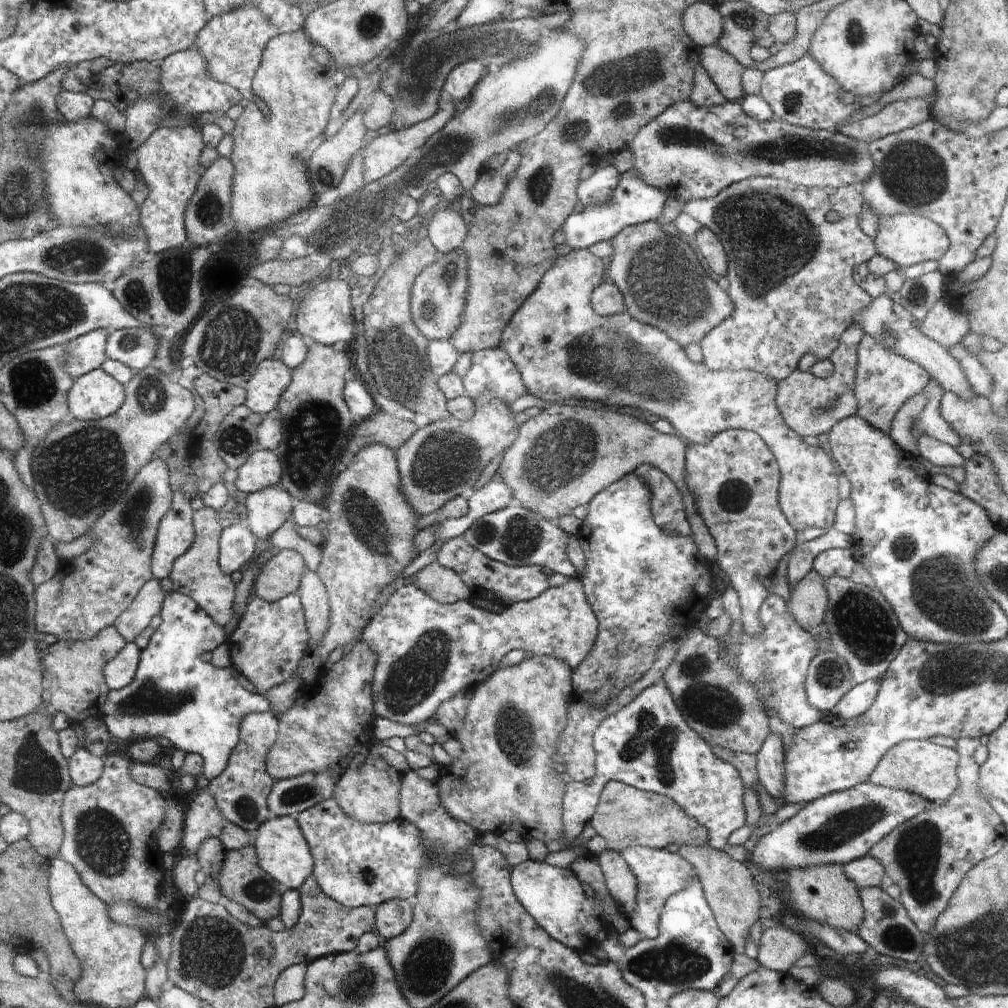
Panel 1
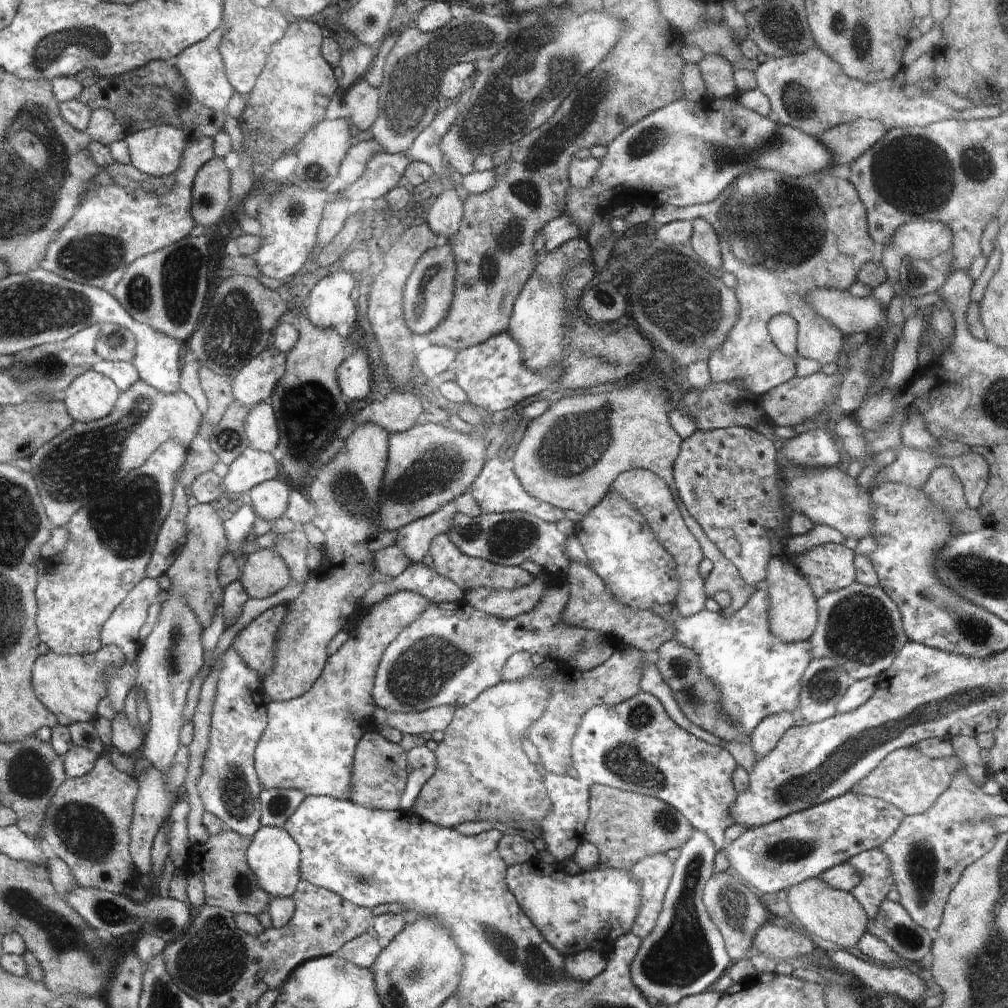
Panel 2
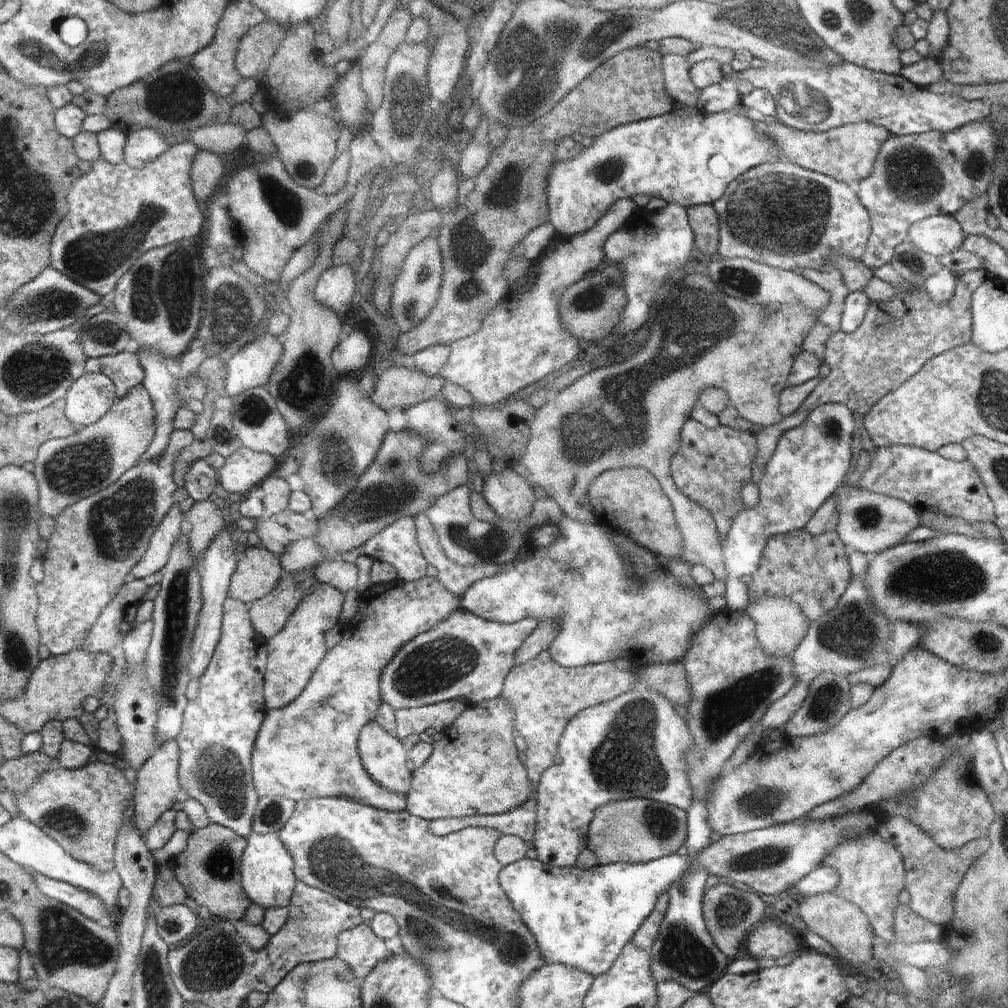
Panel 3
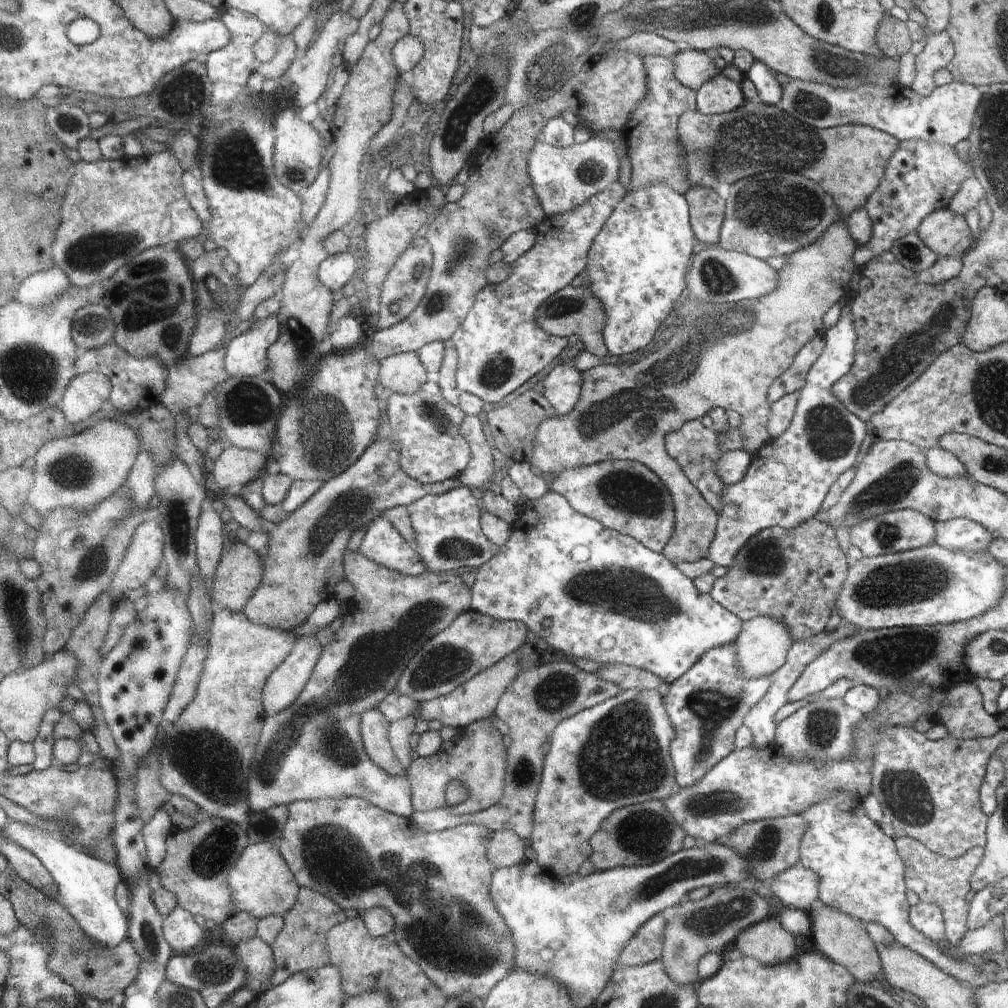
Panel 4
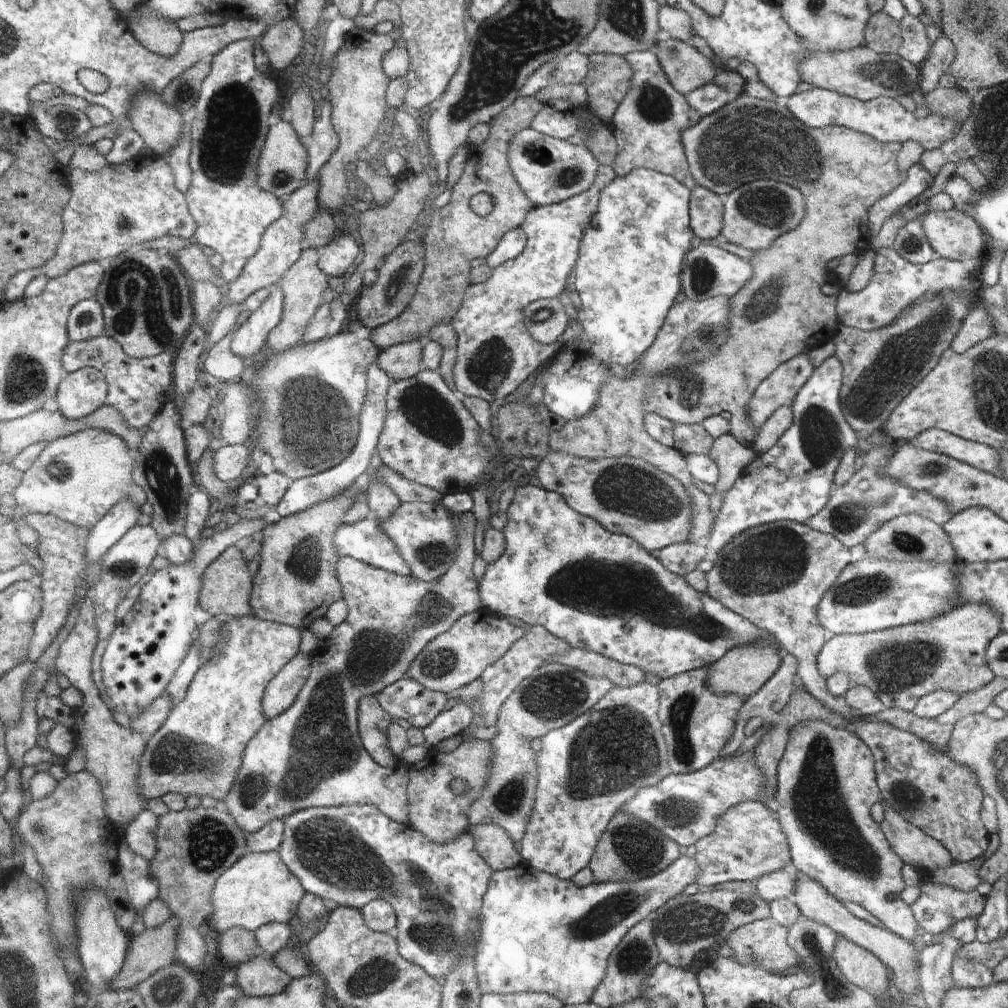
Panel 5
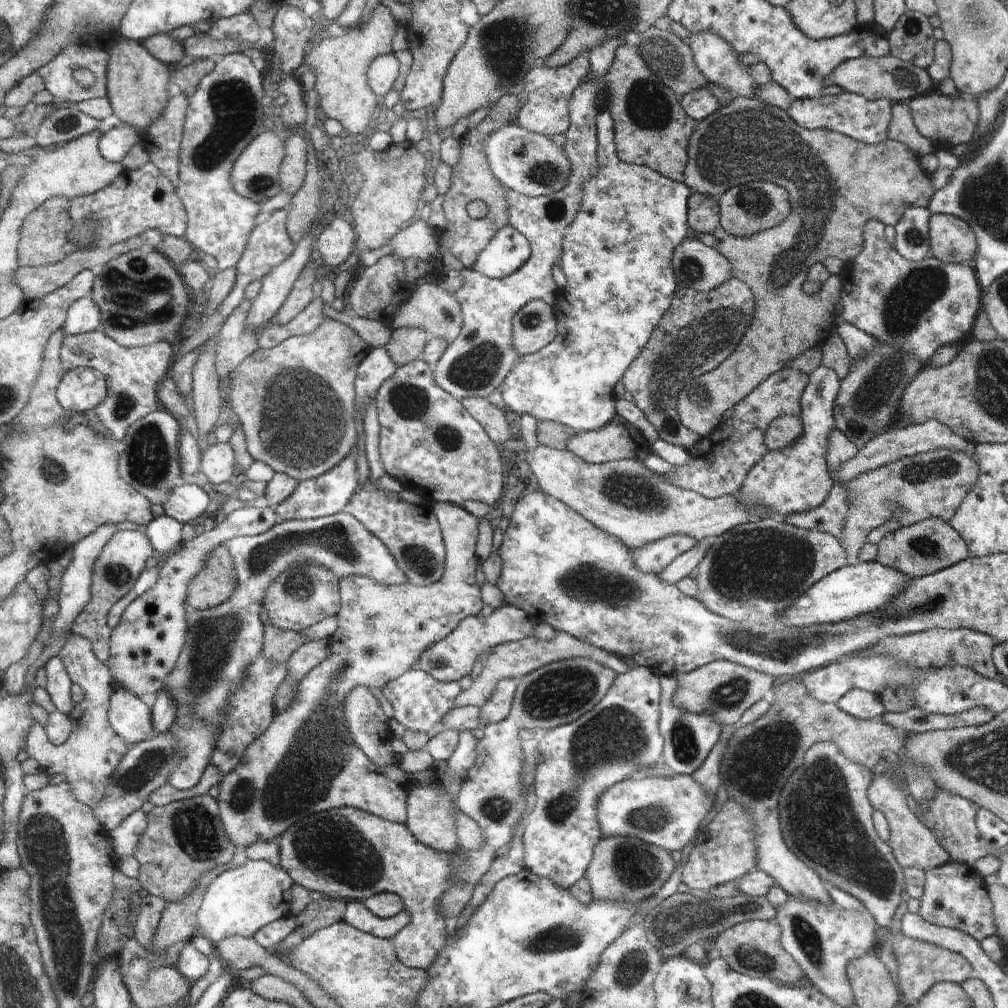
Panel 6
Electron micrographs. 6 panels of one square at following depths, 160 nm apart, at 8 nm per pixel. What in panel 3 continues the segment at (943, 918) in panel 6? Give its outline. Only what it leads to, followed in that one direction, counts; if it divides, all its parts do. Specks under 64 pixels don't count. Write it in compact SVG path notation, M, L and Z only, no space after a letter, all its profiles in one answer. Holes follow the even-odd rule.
M898 903L894 908L894 936L897 943L943 942L946 931L946 927L932 924L926 918L918 916L908 905Z

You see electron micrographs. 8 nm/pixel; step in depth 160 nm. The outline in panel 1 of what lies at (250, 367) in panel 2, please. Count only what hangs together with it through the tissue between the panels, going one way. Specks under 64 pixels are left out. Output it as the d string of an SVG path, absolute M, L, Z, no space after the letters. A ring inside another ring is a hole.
M280 358L262 361L254 376L243 385L246 390L245 405L252 412L267 415L277 408L276 404L292 378L292 370Z

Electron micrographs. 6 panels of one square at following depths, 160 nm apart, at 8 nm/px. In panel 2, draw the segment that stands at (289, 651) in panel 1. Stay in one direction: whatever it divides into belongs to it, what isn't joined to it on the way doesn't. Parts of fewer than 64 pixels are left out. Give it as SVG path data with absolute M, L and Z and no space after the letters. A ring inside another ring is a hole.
M286 605L268 608L238 633L231 643L242 662L258 675L262 685L275 666L279 634L282 634L283 623L286 622Z

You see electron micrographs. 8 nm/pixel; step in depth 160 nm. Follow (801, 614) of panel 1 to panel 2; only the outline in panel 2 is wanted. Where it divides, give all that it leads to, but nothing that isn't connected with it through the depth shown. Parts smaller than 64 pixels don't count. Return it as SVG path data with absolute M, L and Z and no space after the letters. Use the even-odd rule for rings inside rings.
M786 553L774 556L768 565L765 578L771 598L771 633L778 635L784 642L805 641L811 638L818 624L818 605L812 585L788 560Z

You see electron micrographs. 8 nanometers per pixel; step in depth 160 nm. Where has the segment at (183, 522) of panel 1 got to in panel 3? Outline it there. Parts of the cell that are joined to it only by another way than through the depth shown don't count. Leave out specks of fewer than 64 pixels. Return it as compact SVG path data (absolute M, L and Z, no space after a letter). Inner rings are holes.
M174 504L168 515L160 522L152 541L149 543L145 557L141 562L138 562L137 566L134 566L133 570L130 570L129 574L132 578L143 579L162 570L166 560L169 560L174 544L180 538L183 521L184 515L180 512L178 505Z

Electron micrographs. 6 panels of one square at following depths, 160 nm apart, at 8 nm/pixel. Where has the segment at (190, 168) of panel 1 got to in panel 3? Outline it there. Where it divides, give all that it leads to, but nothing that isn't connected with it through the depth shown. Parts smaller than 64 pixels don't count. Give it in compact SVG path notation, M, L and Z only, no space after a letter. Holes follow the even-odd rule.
M142 128L129 134L125 142L124 158L128 166L144 168L170 150L170 144L158 130Z

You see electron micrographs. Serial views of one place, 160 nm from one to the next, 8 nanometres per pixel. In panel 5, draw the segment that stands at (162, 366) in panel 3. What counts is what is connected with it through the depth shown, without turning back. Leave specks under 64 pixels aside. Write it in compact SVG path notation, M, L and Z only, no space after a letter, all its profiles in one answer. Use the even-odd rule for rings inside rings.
M123 498L123 501L110 509L90 530L91 536L87 541L87 561L98 563L102 555L136 525L141 513L139 506L132 499L127 498Z

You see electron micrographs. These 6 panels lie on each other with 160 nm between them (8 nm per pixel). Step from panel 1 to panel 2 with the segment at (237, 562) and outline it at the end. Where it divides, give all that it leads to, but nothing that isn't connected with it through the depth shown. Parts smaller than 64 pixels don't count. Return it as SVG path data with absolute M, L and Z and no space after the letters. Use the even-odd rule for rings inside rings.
M243 505L238 511L234 512L232 518L223 521L226 540L229 546L228 552L240 554L240 546L253 536L252 524L256 520L257 514L251 506Z

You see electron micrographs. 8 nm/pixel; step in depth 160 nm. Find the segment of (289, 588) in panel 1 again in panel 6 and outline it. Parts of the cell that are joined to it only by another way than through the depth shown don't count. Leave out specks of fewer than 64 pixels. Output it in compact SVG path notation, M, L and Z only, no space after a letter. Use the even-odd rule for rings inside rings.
M223 545L216 546L205 568L188 584L186 604L197 610L213 608L228 601L237 586L237 569L229 550ZM270 623L264 624L262 653L275 662L288 662L295 650L298 650L309 638L300 631L284 630Z

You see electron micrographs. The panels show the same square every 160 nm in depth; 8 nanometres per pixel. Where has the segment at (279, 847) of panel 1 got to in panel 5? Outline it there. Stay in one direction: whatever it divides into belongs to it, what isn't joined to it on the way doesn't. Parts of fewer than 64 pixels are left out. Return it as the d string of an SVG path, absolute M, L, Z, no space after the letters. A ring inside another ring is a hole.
M276 851L246 853L236 864L217 878L211 895L213 916L210 925L213 936L232 927L254 932L266 923L287 923L295 916L305 889L299 878L291 873Z

